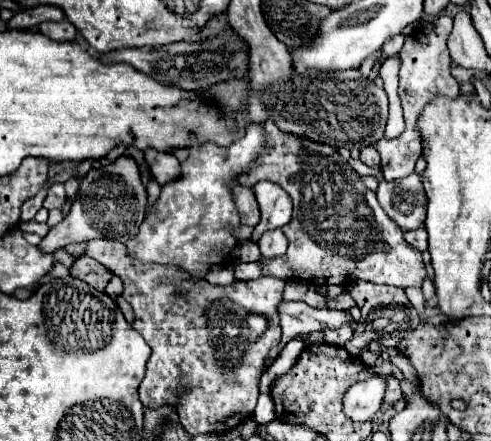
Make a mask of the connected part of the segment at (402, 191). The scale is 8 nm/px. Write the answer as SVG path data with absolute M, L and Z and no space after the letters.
M418 173L396 181L382 181L376 193L384 211L402 227L402 231L416 229L424 223L426 195Z

